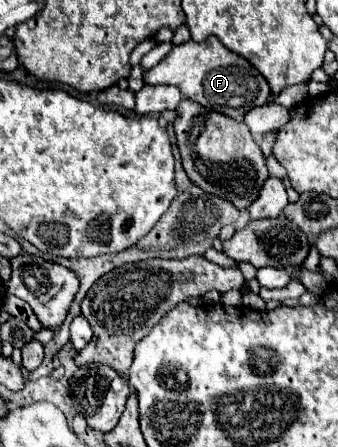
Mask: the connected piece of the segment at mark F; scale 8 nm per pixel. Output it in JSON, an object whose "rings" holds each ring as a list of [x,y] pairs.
{"rings":[[[216,36],[200,44],[188,40],[180,46],[174,46],[164,60],[160,60],[154,68],[144,70],[144,84],[178,86],[182,98],[196,100],[206,108],[216,108],[216,112],[226,114],[230,118],[244,118],[250,108],[266,104],[270,96],[270,86],[262,78],[262,74],[252,68],[252,64],[242,56],[228,52]]]}

